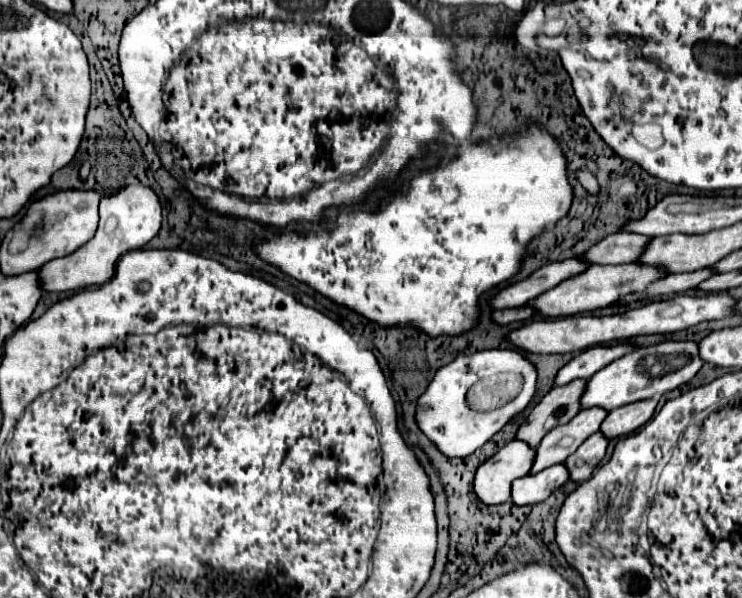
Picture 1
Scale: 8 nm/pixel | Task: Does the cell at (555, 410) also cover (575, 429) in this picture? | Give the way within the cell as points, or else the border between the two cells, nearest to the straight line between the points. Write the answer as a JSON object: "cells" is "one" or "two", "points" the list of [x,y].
{"cells":"two","points":[[537,447],[550,430],[553,430],[556,426],[567,424],[581,409]]}

